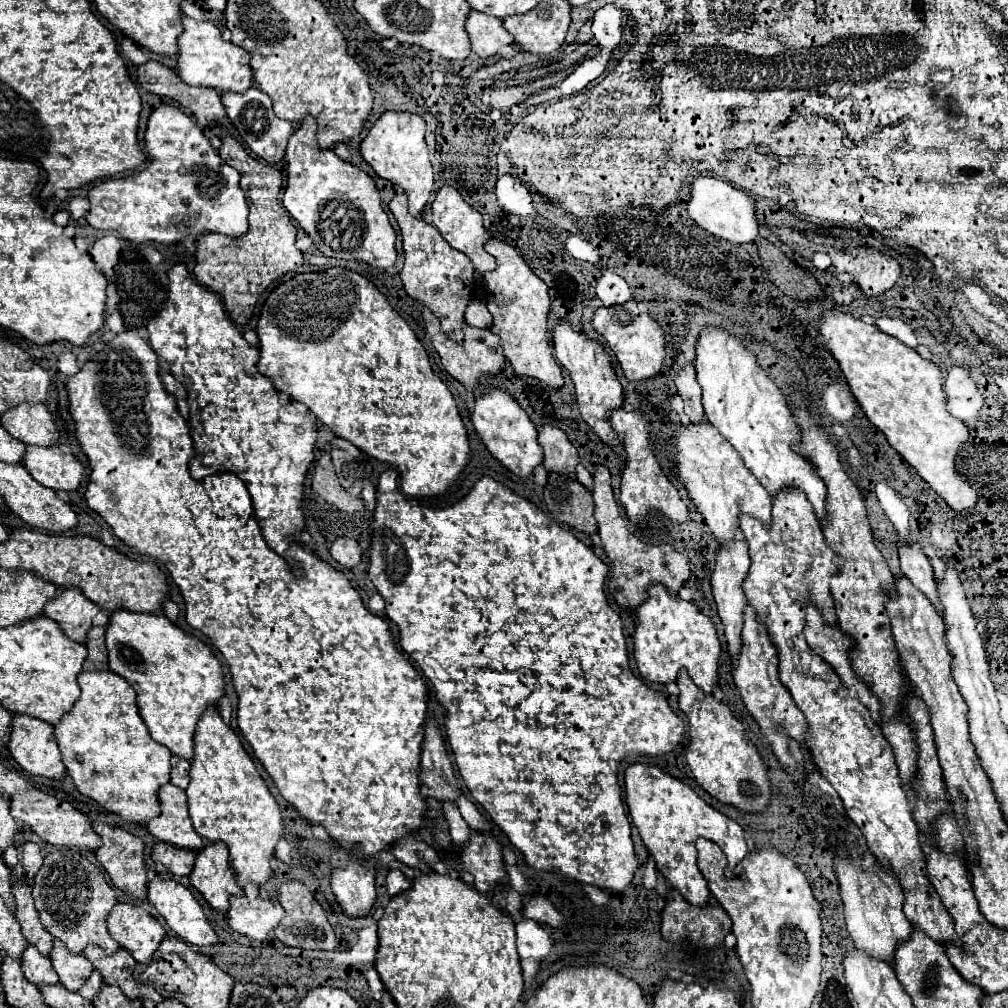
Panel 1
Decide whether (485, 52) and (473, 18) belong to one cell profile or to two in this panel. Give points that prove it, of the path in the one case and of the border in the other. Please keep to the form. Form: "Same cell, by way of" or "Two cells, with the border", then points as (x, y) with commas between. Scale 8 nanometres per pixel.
Same cell, by way of (484, 34)

